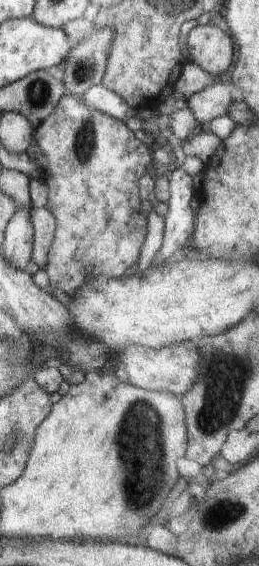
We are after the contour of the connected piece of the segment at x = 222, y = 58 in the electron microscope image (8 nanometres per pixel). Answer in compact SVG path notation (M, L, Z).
M211 23L197 25L188 35L188 51L193 65L212 73L214 77L226 73L234 61L234 40Z

